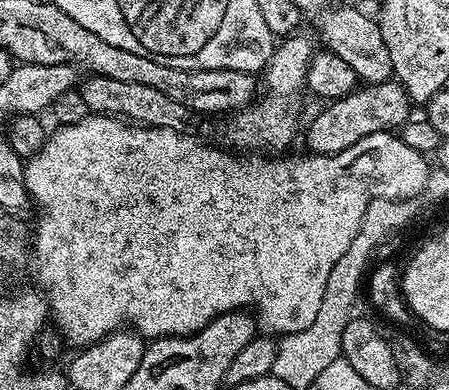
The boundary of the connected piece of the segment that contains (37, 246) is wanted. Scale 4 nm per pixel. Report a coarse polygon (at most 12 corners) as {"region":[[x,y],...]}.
{"region":[[106,115],[26,158],[58,336],[312,326],[394,132],[240,155]]}

